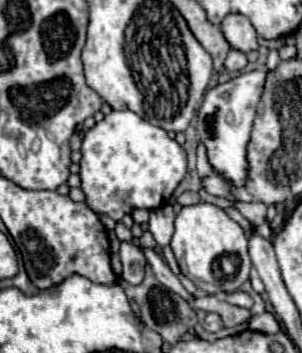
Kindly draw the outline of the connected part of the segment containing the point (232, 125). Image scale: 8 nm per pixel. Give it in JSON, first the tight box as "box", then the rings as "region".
{"box":[197,50,279,188],"region":[[[271,50],[267,58],[267,70],[253,70],[239,74],[231,78],[225,84],[217,84],[211,88],[199,106],[199,116],[197,116],[197,138],[199,142],[207,148],[207,158],[209,164],[217,174],[221,174],[227,182],[233,186],[241,188],[247,182],[247,172],[249,172],[249,162],[247,162],[247,144],[251,138],[251,126],[253,126],[253,114],[255,106],[259,102],[259,96],[263,92],[263,82],[265,76],[271,68],[279,64],[279,52]]]}

